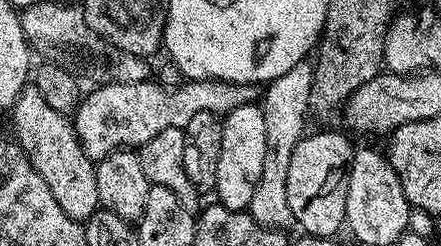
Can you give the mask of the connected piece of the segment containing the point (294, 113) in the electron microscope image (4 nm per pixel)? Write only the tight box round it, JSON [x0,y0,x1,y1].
[250,62,311,230]

